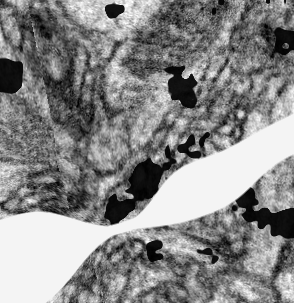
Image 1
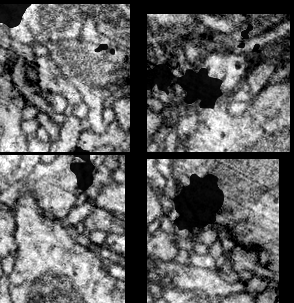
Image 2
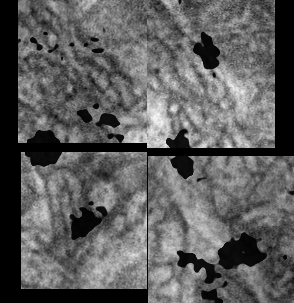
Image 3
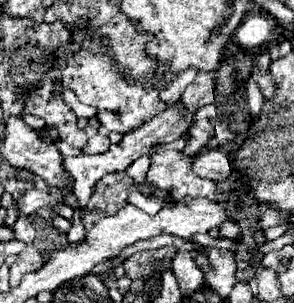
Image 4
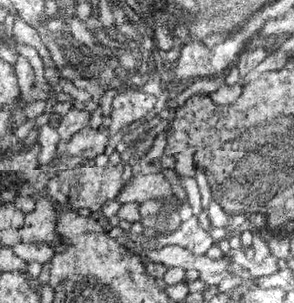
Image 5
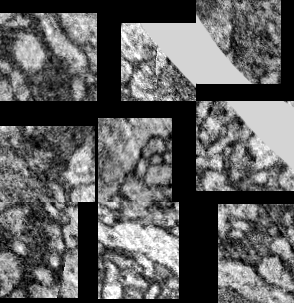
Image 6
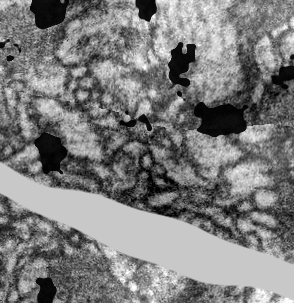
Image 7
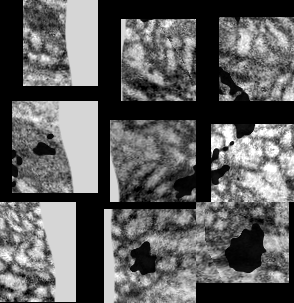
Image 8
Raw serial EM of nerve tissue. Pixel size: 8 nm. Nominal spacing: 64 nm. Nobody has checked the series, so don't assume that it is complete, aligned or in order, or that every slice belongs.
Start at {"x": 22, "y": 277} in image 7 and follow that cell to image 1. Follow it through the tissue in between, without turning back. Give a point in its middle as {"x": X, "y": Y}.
{"x": 288, "y": 282}

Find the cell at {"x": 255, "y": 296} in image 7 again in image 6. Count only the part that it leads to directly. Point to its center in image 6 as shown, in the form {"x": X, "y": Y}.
{"x": 47, "y": 277}

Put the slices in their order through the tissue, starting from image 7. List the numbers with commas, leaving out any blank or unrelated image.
7, 4, 6, 1, 3, 2, 5, 8

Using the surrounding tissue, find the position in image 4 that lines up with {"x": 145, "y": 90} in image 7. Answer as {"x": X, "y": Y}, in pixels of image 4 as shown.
{"x": 158, "y": 129}

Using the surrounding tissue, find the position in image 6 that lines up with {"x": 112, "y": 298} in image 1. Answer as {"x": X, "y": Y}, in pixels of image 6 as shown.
{"x": 70, "y": 290}

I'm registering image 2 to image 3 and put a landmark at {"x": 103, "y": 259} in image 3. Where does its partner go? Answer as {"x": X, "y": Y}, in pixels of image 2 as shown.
{"x": 224, "y": 136}

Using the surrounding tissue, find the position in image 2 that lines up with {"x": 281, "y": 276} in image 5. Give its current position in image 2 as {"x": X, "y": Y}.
{"x": 250, "y": 285}

